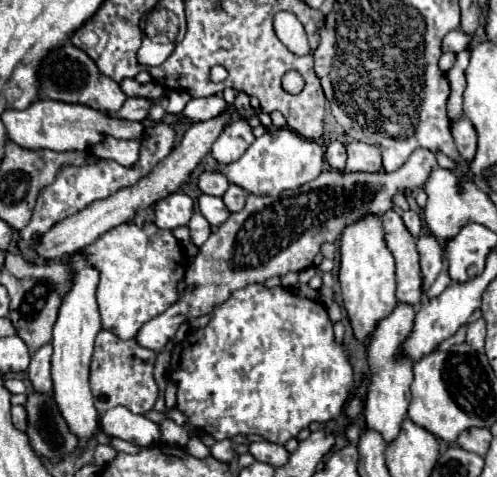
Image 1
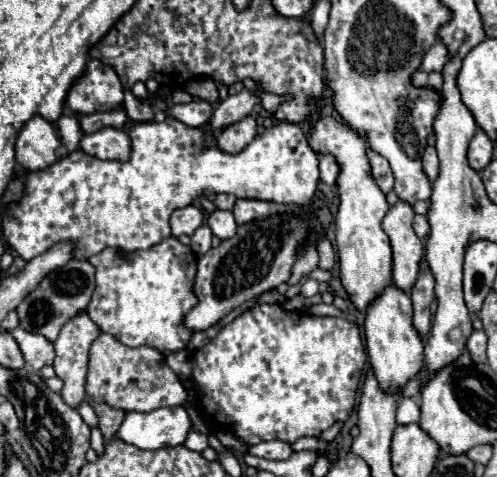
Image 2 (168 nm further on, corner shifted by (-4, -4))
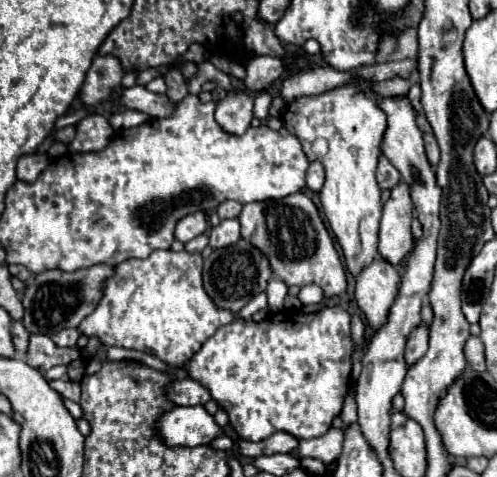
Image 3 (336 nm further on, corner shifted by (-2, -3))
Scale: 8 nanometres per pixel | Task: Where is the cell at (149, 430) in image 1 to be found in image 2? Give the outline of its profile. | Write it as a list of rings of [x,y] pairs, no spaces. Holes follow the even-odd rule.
[[[170,406],[152,410],[148,414],[128,412],[120,430],[116,432],[116,438],[142,450],[160,450],[184,444],[190,430],[192,420],[186,408]]]

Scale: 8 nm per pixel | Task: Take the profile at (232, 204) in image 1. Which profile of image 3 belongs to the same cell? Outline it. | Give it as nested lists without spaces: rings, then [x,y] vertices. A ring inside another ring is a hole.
[[[294,193],[278,201],[246,203],[242,205],[238,221],[242,225],[242,237],[262,249],[266,257],[270,257],[274,273],[288,287],[316,283],[324,289],[326,297],[340,295],[346,289],[346,275],[334,249],[332,237],[326,231],[316,205],[304,193]]]

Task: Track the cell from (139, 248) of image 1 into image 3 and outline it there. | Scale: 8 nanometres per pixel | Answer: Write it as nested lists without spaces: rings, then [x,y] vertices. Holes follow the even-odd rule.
[[[158,249],[146,259],[126,259],[114,265],[114,275],[104,283],[104,295],[94,313],[80,323],[80,331],[88,337],[98,337],[104,347],[124,347],[152,353],[170,365],[184,365],[202,347],[202,343],[216,333],[218,327],[236,319],[236,313],[216,309],[202,287],[202,255],[172,249]]]

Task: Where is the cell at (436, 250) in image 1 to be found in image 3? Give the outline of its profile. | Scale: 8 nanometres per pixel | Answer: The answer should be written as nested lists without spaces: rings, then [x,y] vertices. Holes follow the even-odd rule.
[[[418,323],[408,339],[406,339],[406,363],[412,365],[416,363],[428,349],[428,327],[424,323]]]

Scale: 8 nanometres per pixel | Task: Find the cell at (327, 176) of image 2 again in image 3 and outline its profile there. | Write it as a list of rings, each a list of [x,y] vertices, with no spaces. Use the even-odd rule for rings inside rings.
[[[312,161],[306,171],[306,187],[312,191],[320,191],[324,185],[324,165],[320,161]]]

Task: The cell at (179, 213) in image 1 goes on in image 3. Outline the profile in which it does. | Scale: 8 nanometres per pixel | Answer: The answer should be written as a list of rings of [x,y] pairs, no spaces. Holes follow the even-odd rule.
[[[190,213],[186,217],[182,217],[176,223],[176,239],[186,243],[190,239],[194,239],[196,235],[202,235],[206,231],[206,213]]]

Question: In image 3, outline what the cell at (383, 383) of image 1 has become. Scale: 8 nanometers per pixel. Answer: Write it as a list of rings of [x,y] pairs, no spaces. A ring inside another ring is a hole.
[[[376,259],[356,277],[356,301],[374,333],[386,327],[390,309],[398,299],[398,285],[398,271],[382,259]]]

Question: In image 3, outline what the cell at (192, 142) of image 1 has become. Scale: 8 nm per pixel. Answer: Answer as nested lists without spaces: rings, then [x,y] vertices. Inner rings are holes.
[[[252,57],[246,65],[244,87],[248,93],[266,91],[284,73],[284,63],[276,57]]]

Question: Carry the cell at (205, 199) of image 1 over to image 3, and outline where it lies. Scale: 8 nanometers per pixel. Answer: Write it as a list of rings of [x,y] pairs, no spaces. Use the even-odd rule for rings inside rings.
[[[224,219],[224,221],[220,221],[220,225],[210,229],[210,245],[214,249],[232,245],[238,239],[240,239],[240,225],[236,219]]]

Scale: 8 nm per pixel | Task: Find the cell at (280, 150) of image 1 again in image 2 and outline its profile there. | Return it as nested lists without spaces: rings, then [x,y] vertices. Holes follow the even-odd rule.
[[[166,118],[164,122],[136,122],[132,124],[132,128],[128,130],[128,136],[130,136],[130,146],[132,146],[132,154],[126,162],[118,162],[118,160],[98,160],[98,158],[92,158],[88,156],[86,152],[82,150],[76,150],[72,154],[68,154],[66,158],[58,160],[56,164],[52,164],[50,168],[46,170],[40,170],[40,172],[22,172],[20,178],[24,182],[24,196],[20,198],[20,202],[12,202],[4,208],[2,212],[2,238],[6,240],[6,244],[10,246],[12,252],[16,252],[20,258],[24,258],[26,262],[48,252],[54,244],[58,242],[74,242],[74,258],[76,260],[88,260],[92,254],[98,254],[102,252],[104,248],[114,248],[120,258],[128,258],[128,254],[136,252],[136,250],[146,250],[146,248],[152,248],[156,244],[160,244],[164,238],[170,238],[170,216],[176,208],[184,208],[192,202],[196,202],[200,196],[206,196],[206,194],[234,194],[236,198],[254,198],[254,200],[268,200],[268,202],[280,202],[280,204],[308,204],[308,200],[314,198],[316,194],[316,186],[318,186],[318,156],[312,152],[312,148],[308,146],[308,140],[304,136],[304,132],[300,130],[298,124],[290,124],[290,122],[280,122],[276,126],[270,126],[270,128],[264,128],[262,134],[258,134],[242,152],[236,152],[236,154],[226,154],[222,152],[218,146],[208,146],[206,148],[206,132],[202,128],[192,128],[192,126],[186,126],[174,118]]]

